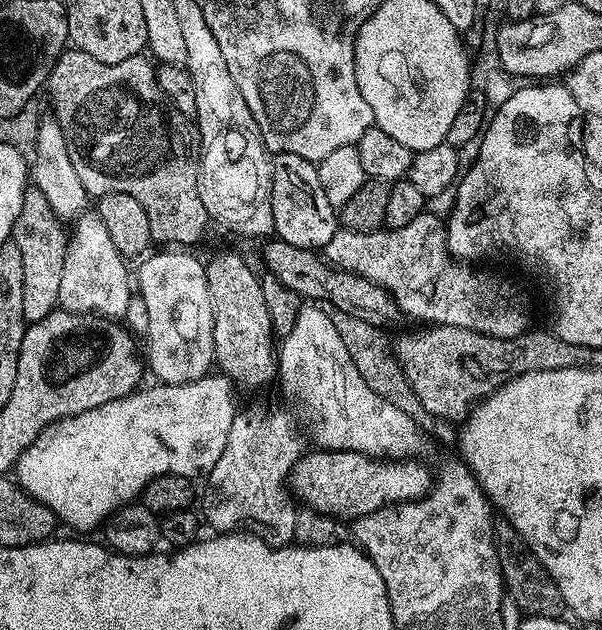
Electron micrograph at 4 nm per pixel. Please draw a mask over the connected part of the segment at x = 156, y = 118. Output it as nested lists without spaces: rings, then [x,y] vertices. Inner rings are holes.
[[[76,48],[66,49],[58,56],[57,62],[53,65],[53,71],[49,74],[47,83],[47,94],[53,101],[55,117],[57,123],[63,128],[65,133],[65,143],[67,152],[71,156],[71,164],[75,164],[75,172],[79,180],[83,180],[83,188],[86,195],[100,196],[111,192],[123,192],[127,196],[132,196],[134,200],[139,200],[147,212],[147,220],[151,220],[151,236],[154,243],[174,242],[177,248],[193,248],[193,245],[205,234],[205,225],[210,225],[209,213],[203,208],[199,200],[199,188],[197,187],[197,165],[201,159],[201,136],[197,132],[197,127],[191,121],[190,115],[181,114],[178,110],[171,109],[170,103],[161,92],[161,86],[157,82],[157,71],[154,63],[148,57],[138,56],[131,60],[122,60],[119,64],[103,64],[95,60],[95,56],[87,56],[87,52]]]

